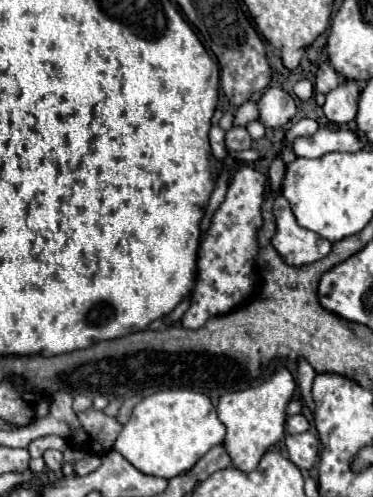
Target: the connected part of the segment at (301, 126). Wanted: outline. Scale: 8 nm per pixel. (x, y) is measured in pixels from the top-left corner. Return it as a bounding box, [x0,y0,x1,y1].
[285,119,319,143]

